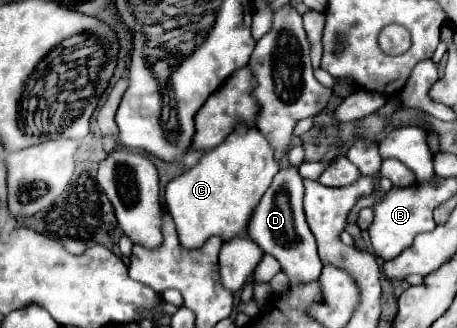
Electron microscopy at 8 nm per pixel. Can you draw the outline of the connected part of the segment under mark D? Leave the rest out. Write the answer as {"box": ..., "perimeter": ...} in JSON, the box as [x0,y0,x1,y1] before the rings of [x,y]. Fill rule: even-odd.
{"box":[246,166,322,285],"perimeter":[[[298,166],[280,168],[280,172],[274,176],[270,188],[266,190],[262,200],[254,208],[248,228],[246,228],[246,236],[252,242],[256,242],[262,248],[262,252],[272,254],[280,262],[284,274],[291,280],[290,285],[312,282],[312,280],[318,279],[322,272],[322,262],[316,252],[316,240],[308,228],[302,200],[304,200],[304,186],[302,186],[302,178],[298,174]]]}

